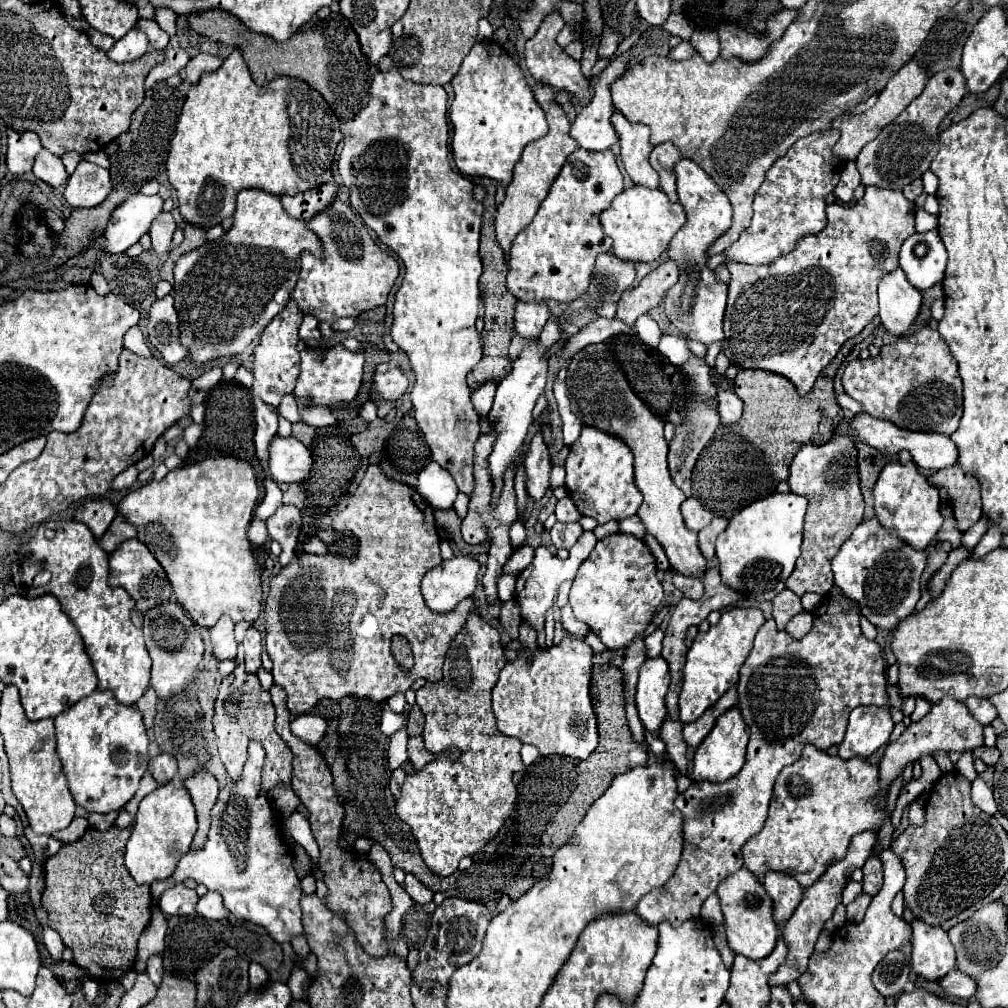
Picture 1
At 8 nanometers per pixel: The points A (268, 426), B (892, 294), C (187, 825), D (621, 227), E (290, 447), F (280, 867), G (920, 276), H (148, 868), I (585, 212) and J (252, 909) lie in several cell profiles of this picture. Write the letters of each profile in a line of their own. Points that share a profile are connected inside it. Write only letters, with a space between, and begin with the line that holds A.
A
B
C H
D
E
F J
G
I

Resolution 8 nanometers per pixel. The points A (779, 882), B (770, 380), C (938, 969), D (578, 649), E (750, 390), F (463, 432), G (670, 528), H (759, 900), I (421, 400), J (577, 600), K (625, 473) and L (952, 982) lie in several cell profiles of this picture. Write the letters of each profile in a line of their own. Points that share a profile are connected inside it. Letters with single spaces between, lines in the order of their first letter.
A
B E
C
D
F I
G
H
J
K
L

